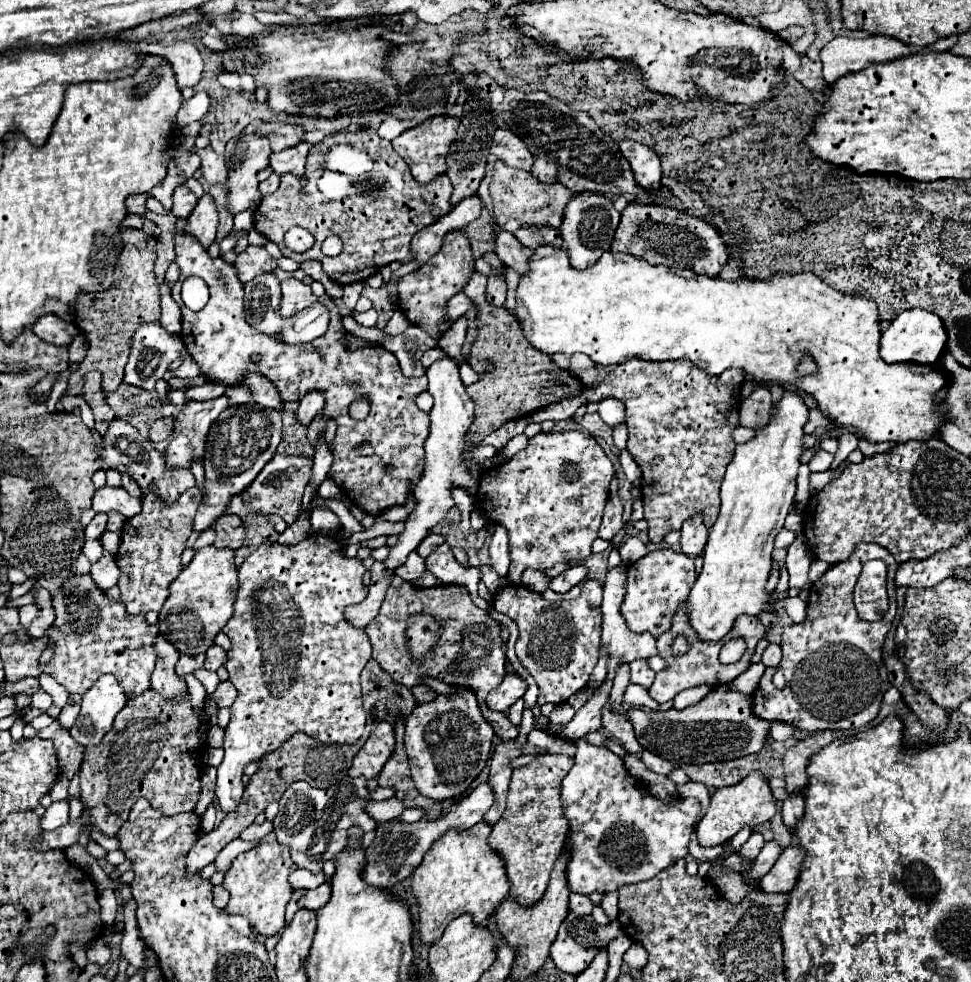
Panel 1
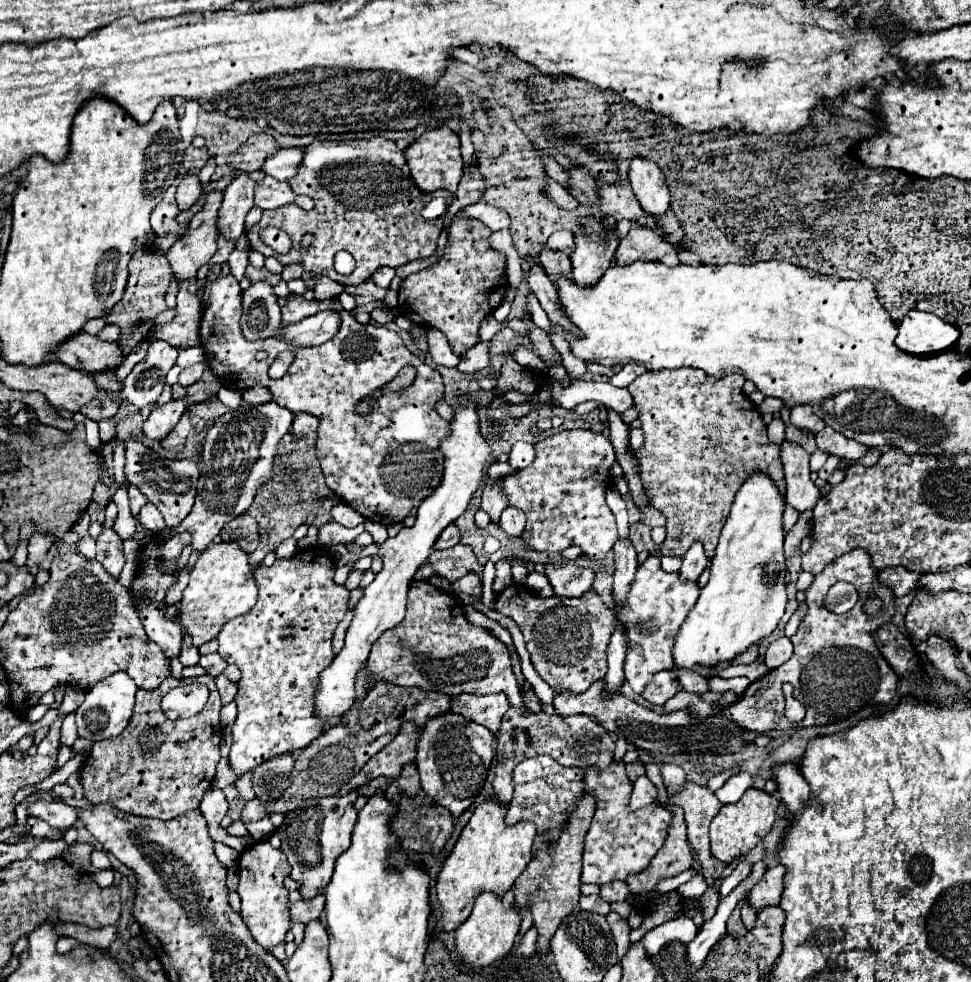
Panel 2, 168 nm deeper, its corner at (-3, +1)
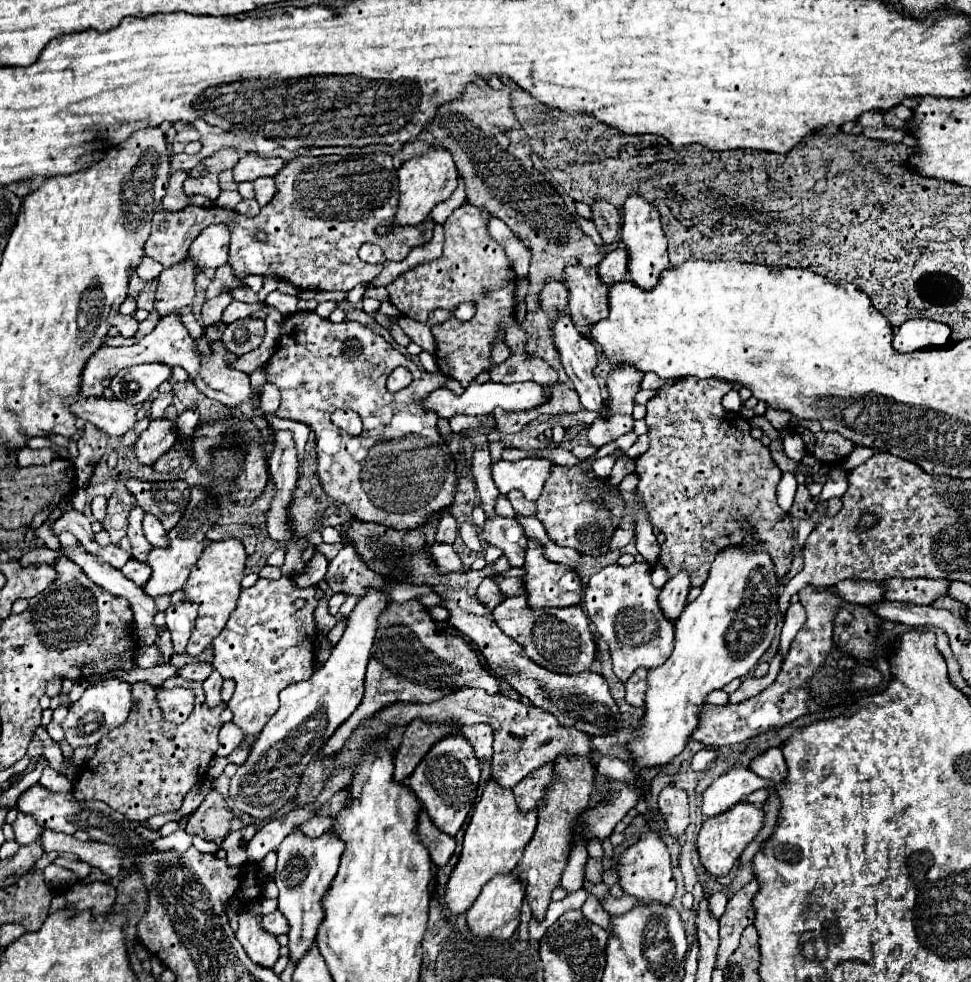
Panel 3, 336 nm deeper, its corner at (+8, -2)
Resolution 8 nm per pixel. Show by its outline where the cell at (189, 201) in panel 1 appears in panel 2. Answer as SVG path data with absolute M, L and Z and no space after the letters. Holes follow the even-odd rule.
M194 174L184 176L180 186L178 186L178 192L176 192L178 208L180 210L188 210L190 206L194 206L198 202L200 194L202 194L202 184L200 184L198 176L194 176Z

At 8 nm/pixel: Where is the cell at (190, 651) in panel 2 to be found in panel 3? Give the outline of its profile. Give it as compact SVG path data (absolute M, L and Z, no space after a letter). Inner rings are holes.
M183 597L179 603L169 605L165 617L167 617L167 629L171 633L175 653L185 653L187 641L193 631L193 621L197 617L197 605L193 605L189 599Z

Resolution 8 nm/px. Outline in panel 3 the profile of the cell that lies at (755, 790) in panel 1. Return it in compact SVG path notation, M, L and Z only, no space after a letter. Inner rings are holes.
M747 801L733 805L729 811L725 811L719 817L707 819L701 825L701 831L697 837L697 853L699 853L699 861L701 861L703 871L709 873L711 877L727 875L731 871L731 867L735 865L735 861L739 859L739 855L743 853L743 849L747 847L747 843L759 833L763 819L765 819L763 811Z

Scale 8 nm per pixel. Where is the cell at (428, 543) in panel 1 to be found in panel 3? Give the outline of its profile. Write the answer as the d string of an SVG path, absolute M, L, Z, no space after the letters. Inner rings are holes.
M445 511L441 515L441 519L439 519L437 541L441 541L441 543L453 543L455 537L457 537L457 521L455 521L455 517L449 511Z

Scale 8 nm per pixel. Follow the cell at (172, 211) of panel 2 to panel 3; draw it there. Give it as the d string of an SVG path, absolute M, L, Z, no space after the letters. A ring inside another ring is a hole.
M387 153L373 155L327 155L327 157L295 157L291 159L277 175L275 175L277 193L269 205L261 209L261 213L253 219L239 215L231 209L213 207L192 207L173 213L157 211L153 217L153 233L145 245L145 253L159 261L165 269L177 265L185 259L189 245L193 239L213 223L225 223L231 231L231 247L229 247L229 265L235 277L245 279L247 275L271 275L283 279L299 289L307 291L349 291L359 283L369 283L375 279L383 265L363 263L357 255L363 243L375 243L383 249L387 261L401 261L409 255L409 251L417 245L425 245L433 235L433 223L427 219L417 227L399 227L389 231L387 235L379 235L379 225L391 225L397 211L397 171L393 167L393 159ZM161 223L167 223L167 229L159 229ZM263 231L265 241L255 239L255 233Z

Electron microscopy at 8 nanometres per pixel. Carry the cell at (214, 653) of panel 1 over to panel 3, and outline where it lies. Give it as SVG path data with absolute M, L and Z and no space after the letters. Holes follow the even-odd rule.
M191 663L178 671L179 676L191 681L205 681L213 667L209 663Z

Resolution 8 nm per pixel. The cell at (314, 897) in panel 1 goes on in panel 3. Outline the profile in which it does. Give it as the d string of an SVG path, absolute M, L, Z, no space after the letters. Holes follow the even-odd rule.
M275 911L275 913L269 913L269 915L265 915L265 917L261 919L261 929L277 937L277 935L287 933L287 931L289 931L289 925L287 925L285 917L281 917L281 913Z

